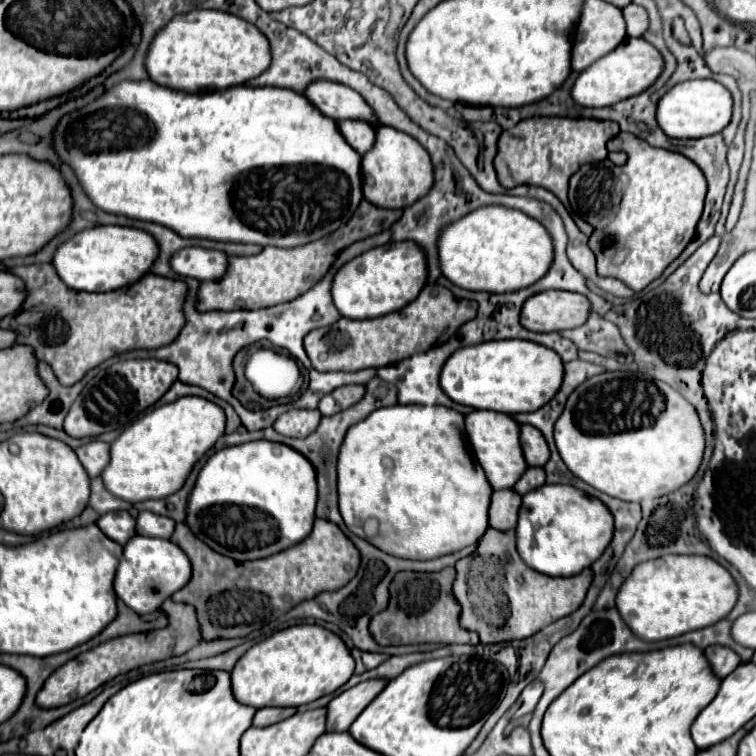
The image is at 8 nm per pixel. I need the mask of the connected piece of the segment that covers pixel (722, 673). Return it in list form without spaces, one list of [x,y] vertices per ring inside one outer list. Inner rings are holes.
[[[710,645],[704,649],[710,665],[712,665],[712,671],[716,673],[716,677],[724,679],[728,673],[732,673],[738,665],[740,665],[740,657],[730,649],[730,647],[724,647],[724,645]]]

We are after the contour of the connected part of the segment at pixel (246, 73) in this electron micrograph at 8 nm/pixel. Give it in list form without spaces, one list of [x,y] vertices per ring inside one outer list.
[[[192,11],[178,15],[172,19],[160,33],[154,37],[148,55],[146,55],[146,69],[154,83],[176,89],[176,91],[190,91],[190,93],[204,93],[204,91],[220,91],[232,85],[244,85],[246,81],[258,77],[268,69],[272,61],[268,39],[248,21],[224,13],[224,11]]]

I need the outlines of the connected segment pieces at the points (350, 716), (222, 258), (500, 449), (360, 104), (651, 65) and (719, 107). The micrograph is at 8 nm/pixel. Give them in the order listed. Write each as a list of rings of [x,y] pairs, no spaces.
[[[368,679],[362,681],[328,703],[328,723],[326,731],[348,731],[354,719],[368,707],[370,701],[386,687],[388,681]]]
[[[186,247],[172,257],[172,269],[182,277],[216,281],[228,271],[228,255],[214,249]]]
[[[472,411],[466,415],[466,433],[492,489],[512,489],[512,485],[524,475],[524,469],[528,469],[520,449],[520,425],[516,425],[510,415],[498,411]]]
[[[314,81],[304,95],[326,115],[332,117],[334,121],[344,121],[344,119],[358,119],[358,121],[368,121],[372,127],[380,127],[380,121],[376,119],[374,111],[370,105],[362,99],[360,93],[354,89],[342,85],[342,83],[332,83],[332,81]]]
[[[628,37],[612,53],[604,55],[602,59],[598,59],[586,71],[580,73],[580,77],[572,87],[572,97],[578,105],[584,107],[608,107],[612,103],[642,93],[660,77],[662,69],[664,69],[664,59],[654,45],[650,45],[642,37],[640,39]]]
[[[692,79],[674,85],[658,103],[658,123],[668,137],[698,139],[720,133],[732,119],[732,95],[714,79]]]

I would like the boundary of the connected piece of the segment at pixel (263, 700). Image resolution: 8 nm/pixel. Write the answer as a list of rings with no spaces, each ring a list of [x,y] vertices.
[[[294,625],[250,647],[232,669],[236,701],[260,707],[298,707],[334,693],[354,673],[354,661],[344,641],[320,625]]]

